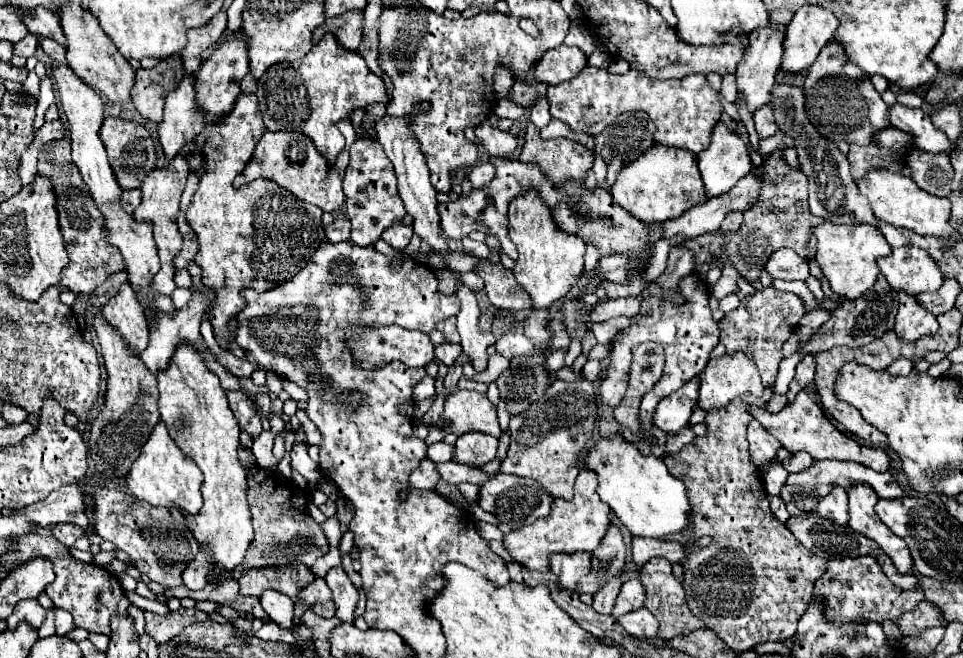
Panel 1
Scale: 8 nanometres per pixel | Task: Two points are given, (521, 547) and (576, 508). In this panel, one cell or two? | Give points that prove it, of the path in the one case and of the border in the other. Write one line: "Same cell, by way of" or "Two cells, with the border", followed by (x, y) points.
Same cell, by way of (549, 529)

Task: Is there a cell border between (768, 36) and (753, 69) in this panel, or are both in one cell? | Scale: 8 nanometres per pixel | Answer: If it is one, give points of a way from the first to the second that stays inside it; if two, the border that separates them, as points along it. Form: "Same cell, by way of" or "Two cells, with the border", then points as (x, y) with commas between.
Same cell, by way of (758, 51)

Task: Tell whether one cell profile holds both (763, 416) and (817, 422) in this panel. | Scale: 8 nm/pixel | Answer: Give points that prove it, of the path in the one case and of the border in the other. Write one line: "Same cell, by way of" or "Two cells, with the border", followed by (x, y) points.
Same cell, by way of (782, 418)

